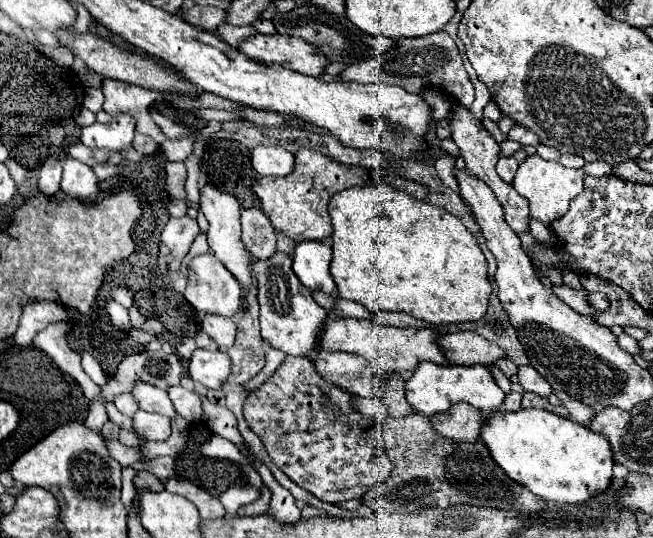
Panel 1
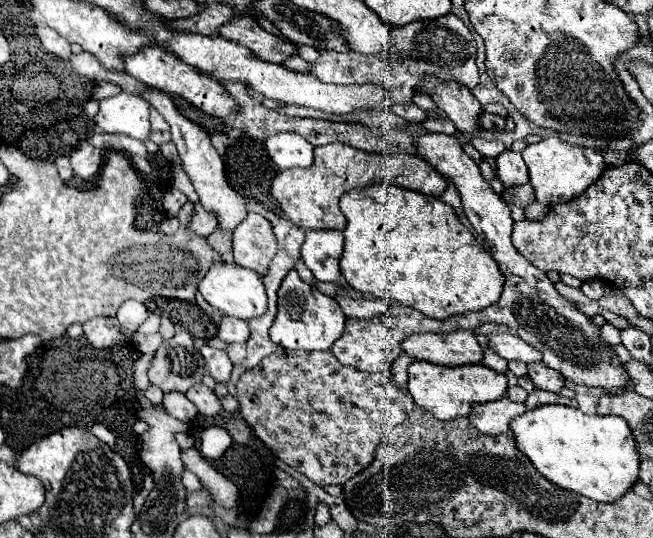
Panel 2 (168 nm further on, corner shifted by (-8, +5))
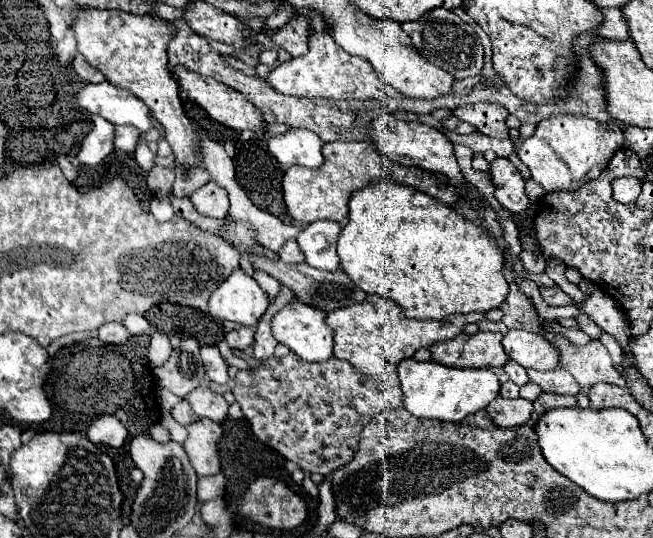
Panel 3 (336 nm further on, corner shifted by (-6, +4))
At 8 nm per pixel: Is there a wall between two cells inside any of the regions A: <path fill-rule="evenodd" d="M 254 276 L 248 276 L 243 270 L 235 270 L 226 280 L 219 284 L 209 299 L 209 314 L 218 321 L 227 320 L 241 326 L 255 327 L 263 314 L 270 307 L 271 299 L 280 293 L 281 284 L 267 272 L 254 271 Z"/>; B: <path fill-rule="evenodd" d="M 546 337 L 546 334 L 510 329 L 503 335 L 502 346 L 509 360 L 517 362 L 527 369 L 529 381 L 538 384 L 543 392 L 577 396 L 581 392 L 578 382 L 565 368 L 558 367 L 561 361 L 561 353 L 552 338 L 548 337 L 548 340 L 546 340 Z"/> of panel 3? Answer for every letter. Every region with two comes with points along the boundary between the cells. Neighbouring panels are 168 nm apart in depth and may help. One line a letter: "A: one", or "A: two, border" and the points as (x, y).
A: two, border (253, 276), (255, 282), (270, 299)
B: two, border (557, 367), (555, 366), (547, 370), (527, 369)

